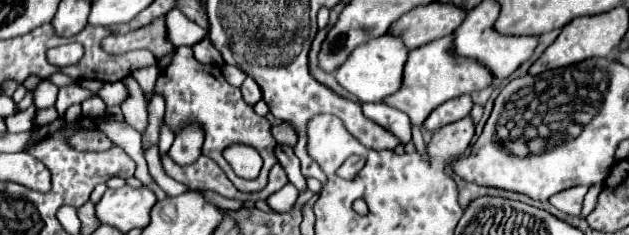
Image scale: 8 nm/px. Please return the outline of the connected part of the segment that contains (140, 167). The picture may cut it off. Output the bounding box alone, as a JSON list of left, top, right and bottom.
[96,119,154,185]

